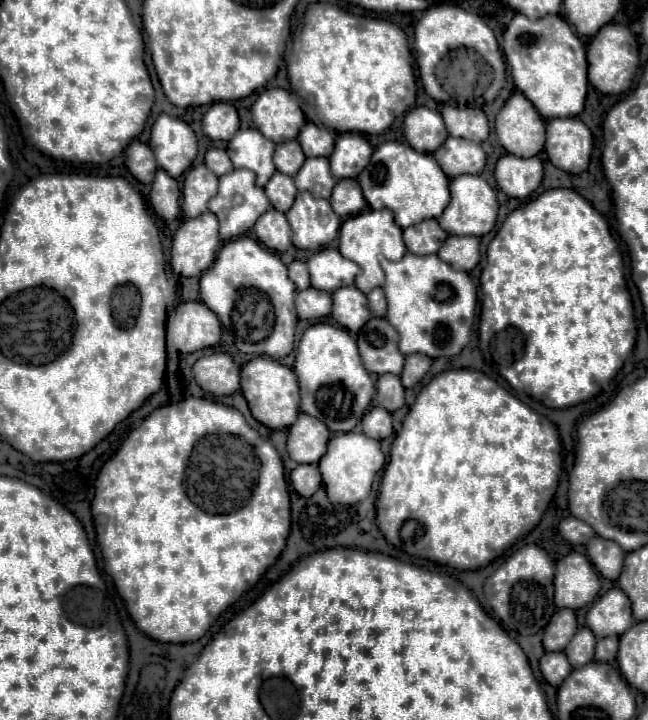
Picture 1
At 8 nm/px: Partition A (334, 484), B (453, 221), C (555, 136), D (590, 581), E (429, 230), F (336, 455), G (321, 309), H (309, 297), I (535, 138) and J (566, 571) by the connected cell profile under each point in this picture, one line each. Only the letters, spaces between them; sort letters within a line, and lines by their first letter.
A F
B
C
D J
E
G H
I

